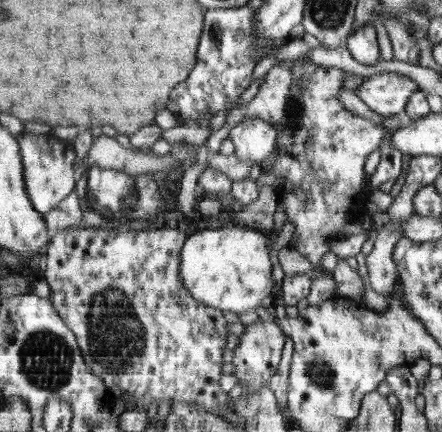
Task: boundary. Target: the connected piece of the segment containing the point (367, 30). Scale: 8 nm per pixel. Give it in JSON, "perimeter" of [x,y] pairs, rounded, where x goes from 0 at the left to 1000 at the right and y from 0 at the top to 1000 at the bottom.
{"perimeter":[[[842,56],[799,69],[783,95],[796,130],[810,144],[828,153],[846,153],[855,144],[860,106],[855,106],[851,65]]]}

